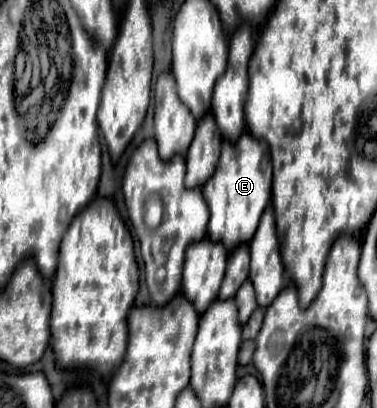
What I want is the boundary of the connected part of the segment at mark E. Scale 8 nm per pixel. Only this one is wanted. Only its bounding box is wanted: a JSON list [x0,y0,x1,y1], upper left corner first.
[203,131,271,251]

